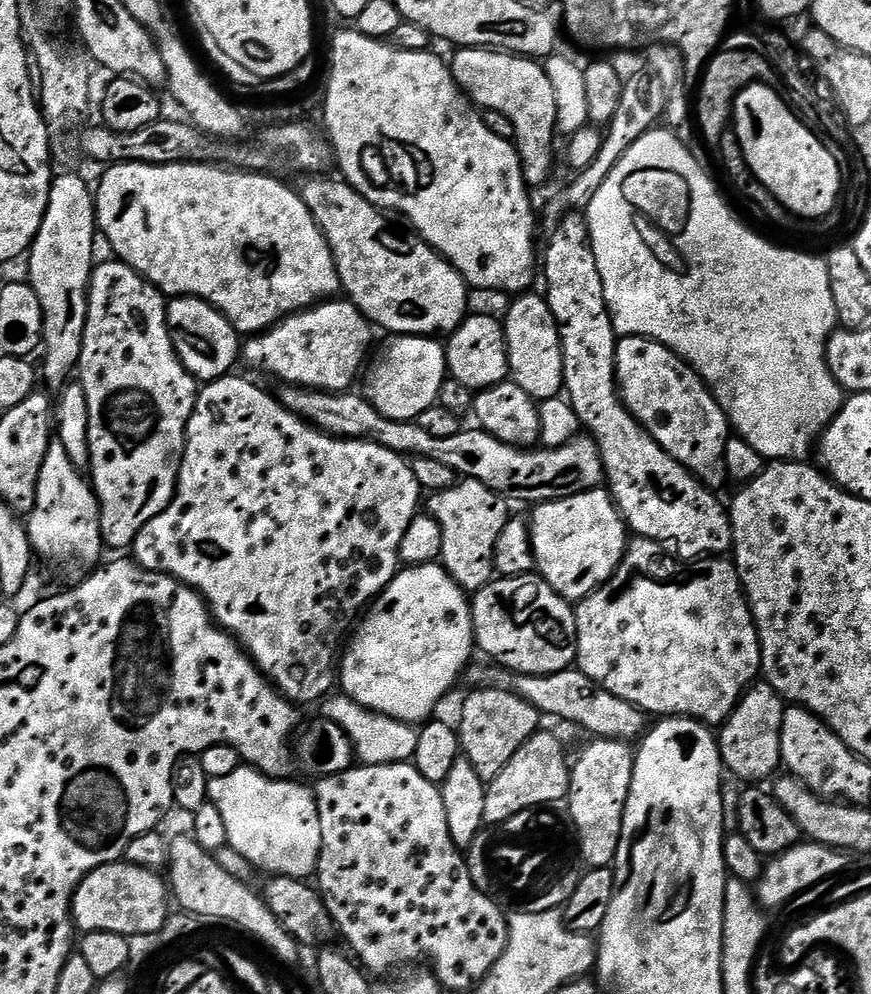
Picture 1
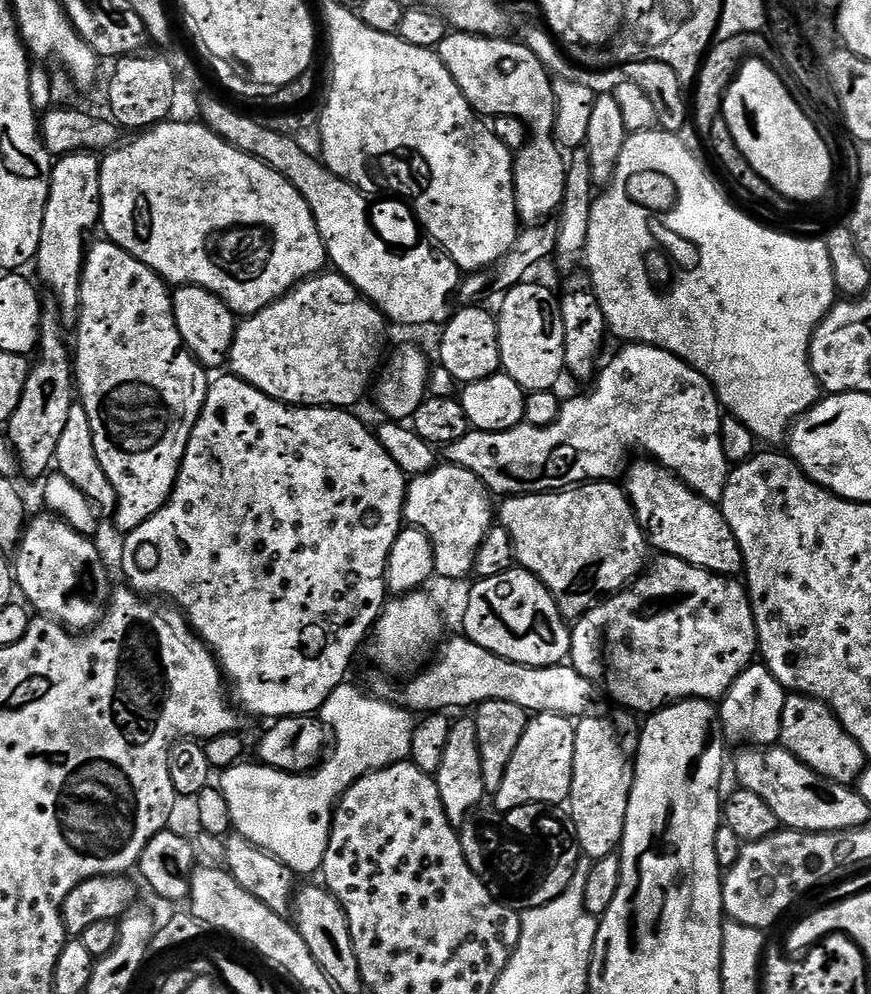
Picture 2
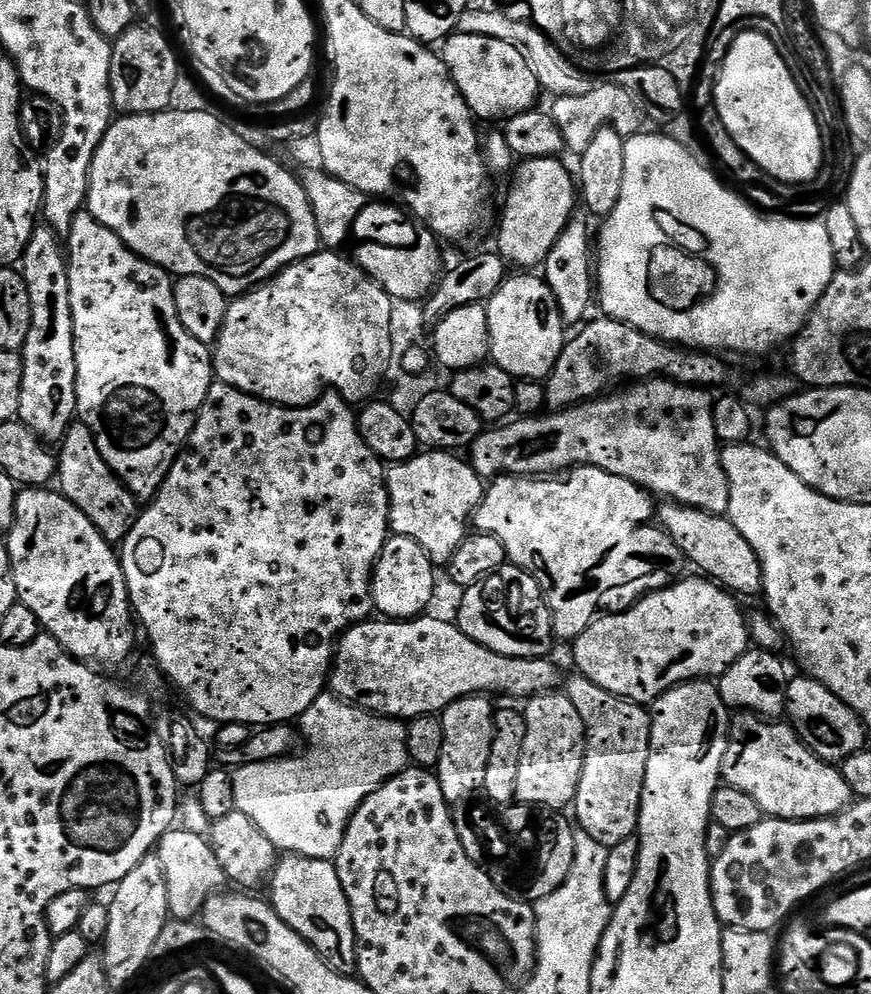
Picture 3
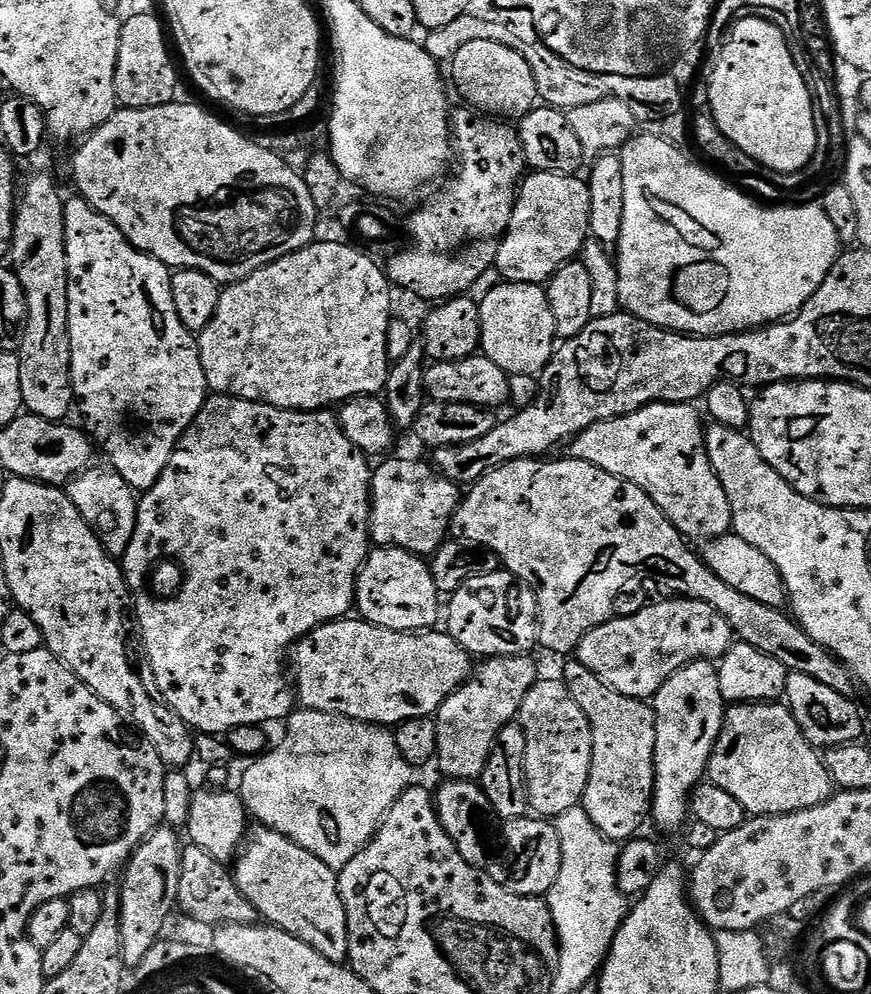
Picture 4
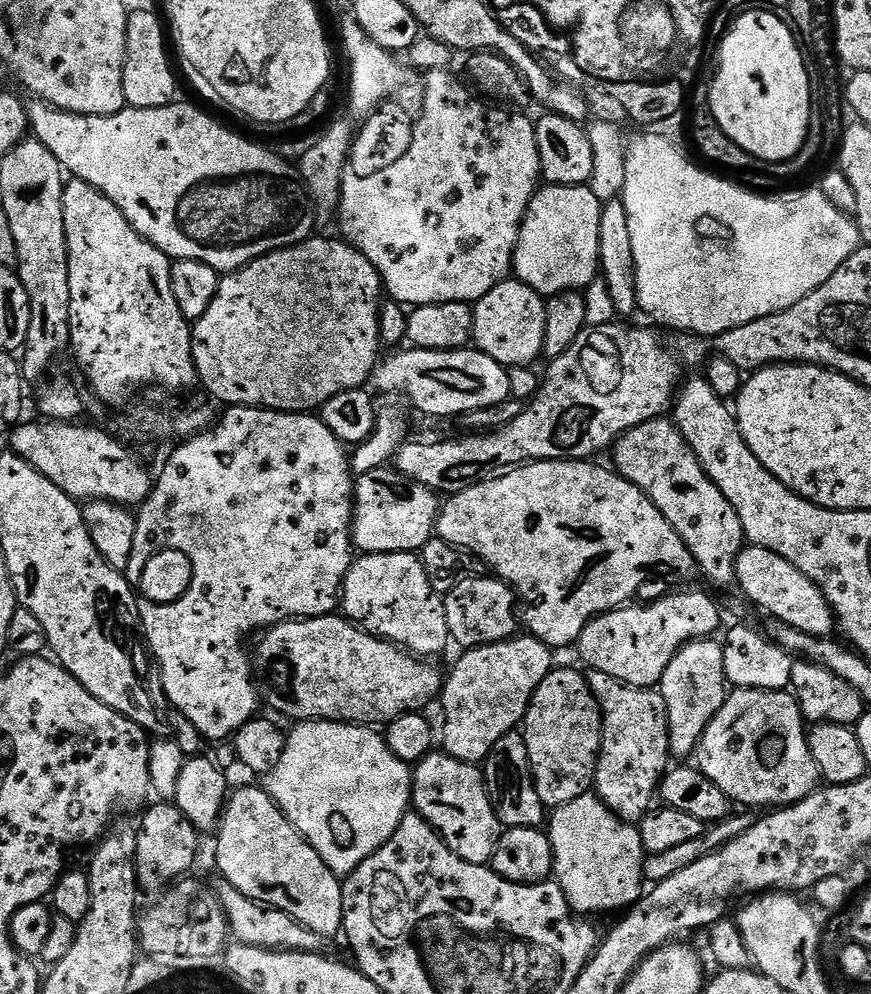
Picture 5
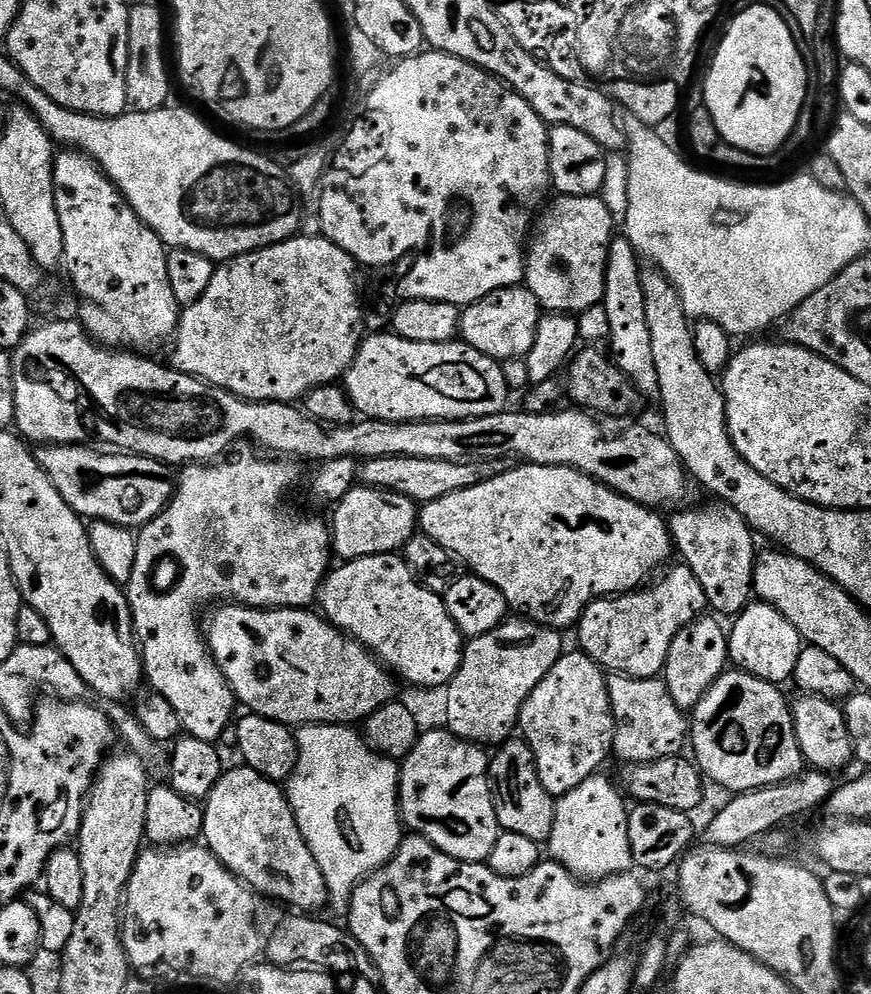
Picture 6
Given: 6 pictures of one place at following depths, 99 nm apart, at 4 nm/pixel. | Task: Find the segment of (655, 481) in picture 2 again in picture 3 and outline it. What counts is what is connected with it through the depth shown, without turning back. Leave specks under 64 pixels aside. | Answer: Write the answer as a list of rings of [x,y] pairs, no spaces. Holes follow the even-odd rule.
[[[664,502],[658,508],[658,522],[664,531],[670,534],[673,542],[680,547],[689,565],[693,569],[701,568],[704,571],[701,573],[707,579],[741,597],[759,597],[763,593],[764,574],[758,562],[758,554],[754,554],[750,542],[746,542],[746,538],[738,534],[738,530],[727,515],[716,516],[713,512],[687,508],[685,504]]]

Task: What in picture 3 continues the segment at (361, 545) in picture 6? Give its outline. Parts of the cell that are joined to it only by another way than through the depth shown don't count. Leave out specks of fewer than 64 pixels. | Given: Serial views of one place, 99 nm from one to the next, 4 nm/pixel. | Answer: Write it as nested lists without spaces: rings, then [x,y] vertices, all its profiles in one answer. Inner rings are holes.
[[[424,450],[406,462],[391,465],[386,472],[391,531],[397,536],[414,538],[436,566],[451,564],[456,551],[468,539],[476,508],[486,491],[485,481],[471,463],[458,457],[450,452]]]

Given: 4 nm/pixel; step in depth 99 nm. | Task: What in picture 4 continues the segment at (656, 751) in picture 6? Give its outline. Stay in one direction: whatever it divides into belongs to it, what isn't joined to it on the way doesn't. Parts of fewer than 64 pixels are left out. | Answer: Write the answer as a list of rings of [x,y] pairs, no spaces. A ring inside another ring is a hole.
[[[572,658],[568,662],[562,673],[564,685],[570,690],[570,698],[578,702],[582,714],[586,714],[594,738],[590,778],[586,782],[582,806],[586,814],[590,814],[590,822],[594,822],[603,836],[617,842],[627,842],[643,829],[640,827],[644,819],[649,819],[652,811],[652,791],[656,789],[656,710],[649,701],[618,694],[618,690],[606,686],[606,682],[602,682],[594,670],[582,666],[580,660]]]

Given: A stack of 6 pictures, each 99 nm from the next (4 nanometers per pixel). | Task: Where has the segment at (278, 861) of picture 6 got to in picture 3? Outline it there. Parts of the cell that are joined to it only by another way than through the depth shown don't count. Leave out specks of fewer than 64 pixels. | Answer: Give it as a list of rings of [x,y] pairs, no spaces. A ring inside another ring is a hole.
[[[288,854],[276,865],[272,873],[270,889],[272,909],[338,974],[355,977],[356,935],[350,902],[346,902],[346,890],[338,882],[338,870],[332,860],[315,860],[305,856]]]

